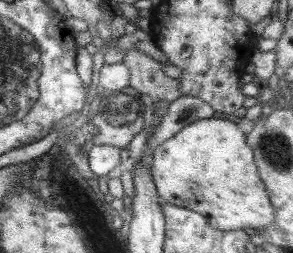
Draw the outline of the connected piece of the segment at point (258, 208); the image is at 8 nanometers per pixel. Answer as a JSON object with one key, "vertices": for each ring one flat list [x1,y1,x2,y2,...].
{"vertices":[[209,118,185,126,170,140,156,146,150,156,150,174,163,201,203,215,216,230,241,230,247,227,256,231,275,222,276,211,265,183,259,178,253,155,246,135,237,128,237,124,229,119]]}

